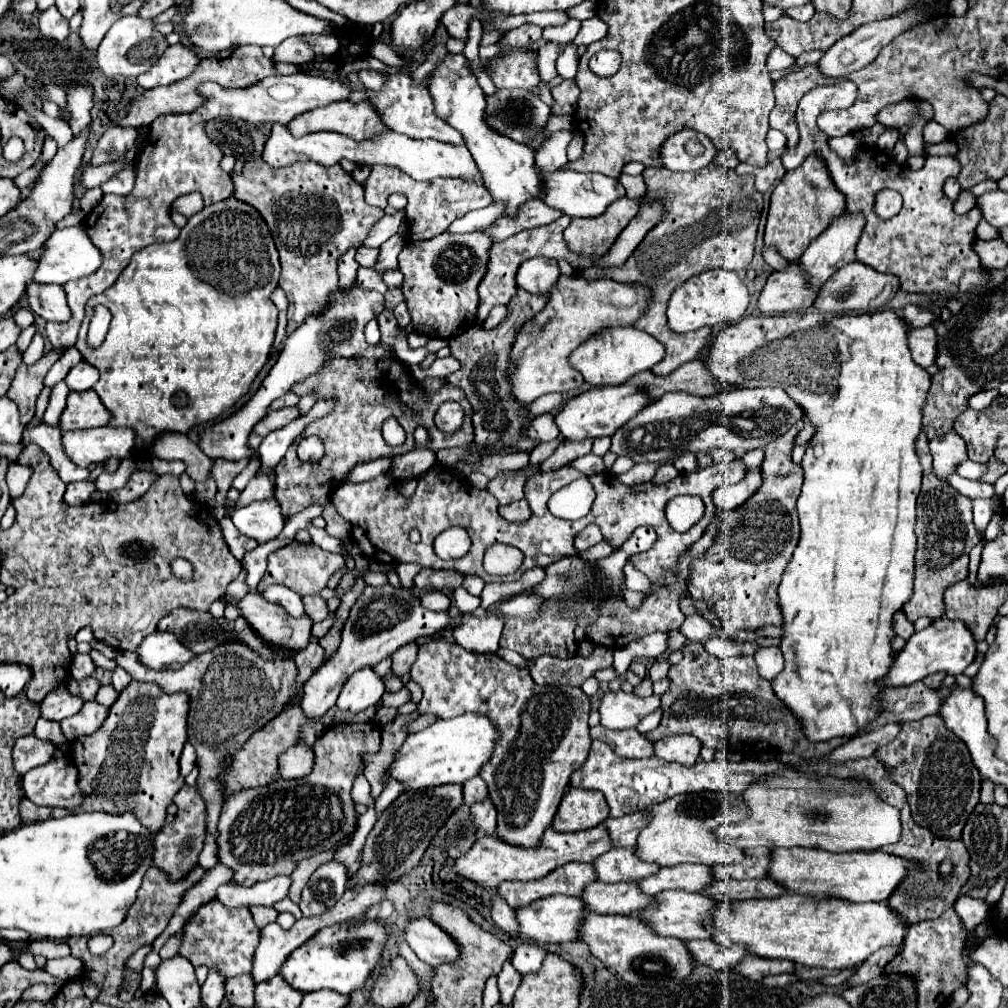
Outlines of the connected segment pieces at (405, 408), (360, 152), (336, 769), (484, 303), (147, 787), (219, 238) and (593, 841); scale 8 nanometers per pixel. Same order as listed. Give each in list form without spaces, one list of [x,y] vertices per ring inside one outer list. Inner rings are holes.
[[[395,357],[335,359],[335,363],[331,363],[331,367],[327,367],[327,375],[319,375],[319,379],[307,379],[307,383],[299,383],[299,387],[295,387],[293,393],[299,397],[309,395],[309,393],[315,393],[315,397],[333,397],[335,409],[329,415],[321,417],[319,421],[309,423],[301,435],[301,437],[317,435],[323,441],[323,445],[325,445],[323,459],[317,463],[301,463],[301,459],[297,457],[299,441],[295,441],[289,447],[287,455],[281,459],[279,467],[275,469],[275,499],[279,501],[285,517],[299,513],[301,509],[305,509],[313,503],[321,503],[325,507],[325,511],[323,511],[323,519],[327,521],[325,531],[333,537],[341,535],[341,539],[345,539],[345,535],[351,535],[351,525],[333,507],[331,493],[339,487],[339,483],[347,477],[347,473],[353,469],[355,463],[373,461],[373,459],[381,459],[381,457],[393,457],[393,455],[401,455],[401,453],[415,449],[413,431],[419,425],[423,425],[429,431],[427,449],[433,453],[437,453],[441,449],[467,447],[469,443],[473,443],[473,437],[475,437],[473,423],[471,423],[473,409],[471,409],[465,393],[447,381],[439,391],[427,393],[423,387],[413,383],[409,369]],[[443,401],[457,401],[465,409],[465,421],[455,435],[441,433],[433,423],[433,417]],[[389,417],[395,417],[407,433],[407,441],[401,447],[389,449],[389,445],[385,443],[385,439],[381,435],[381,425]]]
[[[275,125],[271,131],[269,141],[265,143],[263,151],[263,161],[269,163],[271,167],[287,167],[299,161],[315,161],[323,165],[337,165],[339,161],[353,161],[359,167],[373,167],[373,165],[387,165],[387,167],[397,167],[403,173],[407,173],[415,181],[431,181],[437,177],[453,177],[453,179],[463,179],[469,183],[483,185],[483,177],[471,159],[471,153],[467,151],[465,145],[451,145],[451,143],[441,143],[441,141],[415,141],[407,135],[399,135],[393,131],[383,131],[375,135],[373,139],[363,139],[355,141],[347,135],[341,133],[309,133],[299,139],[291,137],[287,127]]]
[[[353,723],[353,725],[333,725],[315,743],[315,767],[299,781],[275,779],[269,785],[241,789],[223,805],[221,819],[217,825],[217,857],[219,863],[233,871],[233,881],[239,885],[255,885],[277,875],[291,875],[297,863],[317,851],[331,849],[341,837],[355,833],[357,815],[351,799],[351,785],[357,771],[363,769],[361,753],[377,753],[381,745],[381,727],[377,723]]]
[[[559,217],[557,221],[549,223],[549,225],[543,225],[543,227],[535,227],[531,231],[521,231],[501,243],[493,243],[491,249],[489,249],[489,263],[487,263],[487,273],[485,277],[481,279],[479,283],[479,305],[477,305],[477,323],[481,325],[489,311],[495,307],[495,305],[507,305],[511,295],[515,295],[515,273],[517,273],[517,267],[531,259],[531,257],[553,257],[553,259],[561,259],[565,257],[575,269],[585,269],[585,267],[591,267],[595,265],[597,259],[583,259],[579,255],[571,255],[569,251],[565,251],[567,245],[563,245],[563,231],[567,227],[569,219],[567,217]]]
[[[131,681],[127,685],[127,689],[123,689],[119,693],[119,699],[113,703],[111,711],[109,711],[109,717],[105,719],[105,723],[93,733],[93,735],[85,735],[79,739],[79,745],[81,745],[81,757],[79,761],[81,763],[73,763],[79,771],[79,789],[83,793],[83,803],[79,809],[75,811],[87,811],[87,813],[93,813],[93,811],[107,811],[107,813],[133,813],[143,827],[149,829],[151,835],[157,835],[159,829],[165,825],[165,811],[167,811],[167,805],[173,801],[173,795],[185,785],[185,779],[181,777],[179,773],[179,755],[183,751],[183,745],[187,741],[187,695],[167,695],[163,693],[155,683],[141,683],[141,681]]]
[[[229,197],[189,217],[175,241],[149,245],[135,253],[113,287],[87,301],[75,347],[101,373],[93,389],[115,415],[109,425],[137,431],[137,455],[149,453],[149,443],[163,431],[187,433],[195,425],[219,419],[249,391],[253,379],[267,363],[275,339],[277,307],[269,297],[277,287],[279,271],[279,253],[263,217],[251,205]],[[99,303],[111,311],[113,319],[103,345],[89,349],[85,343],[87,325],[93,307]]]
[[[597,825],[595,829],[585,829],[585,831],[575,831],[575,833],[557,833],[551,827],[545,829],[539,847],[517,847],[511,845],[497,835],[483,835],[479,837],[469,853],[457,859],[455,871],[487,889],[497,887],[499,883],[511,879],[541,879],[543,875],[551,873],[555,867],[561,867],[563,863],[569,861],[581,861],[581,863],[591,863],[591,859],[599,857],[603,851],[609,851],[611,843],[607,843],[607,831],[603,831],[603,825]]]

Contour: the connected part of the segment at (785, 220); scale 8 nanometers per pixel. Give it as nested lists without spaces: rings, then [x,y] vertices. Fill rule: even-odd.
[[[811,153],[803,165],[787,171],[773,189],[765,227],[765,245],[775,245],[789,261],[799,259],[807,249],[807,243],[811,243],[811,239],[815,239],[815,235],[819,235],[819,231],[839,215],[839,211],[845,211],[845,195],[835,187],[825,161],[817,153]]]

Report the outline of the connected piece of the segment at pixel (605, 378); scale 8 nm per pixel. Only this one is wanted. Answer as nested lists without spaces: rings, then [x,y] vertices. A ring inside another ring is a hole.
[[[605,327],[603,331],[591,335],[583,345],[579,345],[571,355],[569,363],[573,369],[577,369],[587,383],[593,387],[601,385],[621,385],[625,379],[649,371],[653,365],[657,365],[665,355],[663,345],[645,331],[635,331],[633,327]]]

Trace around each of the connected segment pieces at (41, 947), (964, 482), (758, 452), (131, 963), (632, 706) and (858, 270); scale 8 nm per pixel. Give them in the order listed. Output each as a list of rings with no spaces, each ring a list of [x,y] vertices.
[[[31,941],[27,945],[27,951],[31,955],[45,955],[47,959],[57,959],[57,957],[67,957],[71,955],[71,949],[65,941]]]
[[[955,473],[949,475],[947,481],[949,481],[949,485],[953,489],[961,491],[969,499],[977,499],[977,497],[991,499],[991,495],[993,495],[993,485],[987,485],[987,483],[981,483],[981,481],[969,481],[969,479],[963,479],[963,477],[955,475]]]
[[[754,449],[748,451],[743,457],[742,461],[747,467],[761,468],[765,459],[764,452],[761,449]]]
[[[145,945],[145,947],[141,947],[141,949],[137,949],[129,959],[127,959],[127,963],[125,963],[125,967],[129,967],[129,969],[133,969],[133,971],[141,971],[143,969],[143,959],[145,959],[145,955],[151,951],[153,947],[151,945]]]
[[[605,691],[599,703],[601,725],[607,729],[631,729],[659,707],[659,697],[637,697],[623,691]]]
[[[855,261],[851,267],[843,267],[843,271],[837,271],[823,287],[815,301],[815,307],[823,313],[873,313],[879,309],[881,301],[875,301],[883,293],[883,289],[893,283],[893,295],[899,289],[899,279],[895,275],[883,275],[877,271],[871,271],[871,267]]]

